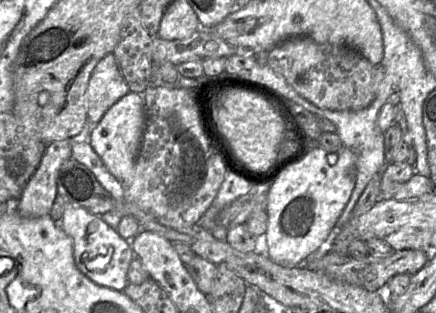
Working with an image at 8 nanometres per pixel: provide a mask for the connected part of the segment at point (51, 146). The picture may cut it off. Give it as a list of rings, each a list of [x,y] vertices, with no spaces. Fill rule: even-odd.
[[[57,140],[47,144],[39,167],[27,181],[19,199],[17,211],[27,218],[49,214],[57,198],[57,176],[60,167],[72,157],[72,140]]]

